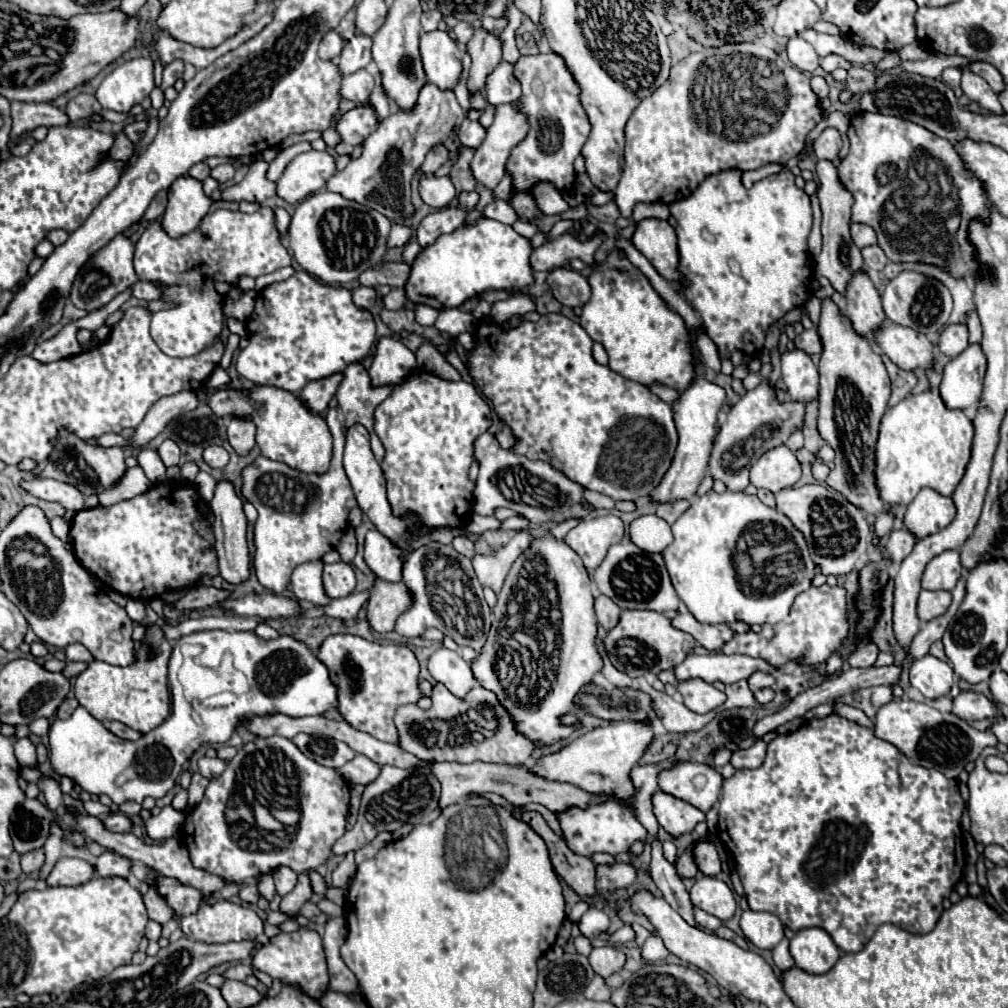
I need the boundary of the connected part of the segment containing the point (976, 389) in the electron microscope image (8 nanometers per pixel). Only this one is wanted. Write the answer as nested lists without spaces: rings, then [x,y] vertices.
[[[971,344],[963,354],[951,358],[943,370],[943,380],[939,392],[943,404],[951,410],[965,410],[979,402],[983,390],[983,374],[987,370],[987,360],[979,344]]]

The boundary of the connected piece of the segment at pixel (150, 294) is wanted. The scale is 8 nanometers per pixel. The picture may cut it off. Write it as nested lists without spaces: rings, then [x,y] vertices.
[[[137,284],[133,294],[141,300],[159,300],[159,288],[155,284]]]

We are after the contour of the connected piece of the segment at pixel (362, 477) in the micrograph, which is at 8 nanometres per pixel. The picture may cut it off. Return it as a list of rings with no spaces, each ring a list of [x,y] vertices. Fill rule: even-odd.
[[[353,424],[351,428],[347,428],[343,466],[345,466],[347,478],[349,478],[349,482],[353,486],[353,492],[355,492],[355,498],[357,498],[359,508],[371,518],[371,522],[377,526],[377,530],[383,532],[385,536],[389,536],[399,546],[407,544],[409,540],[405,536],[405,530],[411,526],[411,522],[417,522],[417,518],[411,516],[411,514],[409,516],[403,516],[403,518],[397,518],[397,516],[391,514],[391,504],[387,502],[387,496],[385,496],[385,476],[383,476],[383,470],[381,470],[379,462],[375,460],[375,456],[371,452],[369,432],[361,424]]]

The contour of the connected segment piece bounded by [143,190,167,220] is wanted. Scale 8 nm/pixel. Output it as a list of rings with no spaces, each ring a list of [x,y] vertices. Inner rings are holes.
[[[161,190],[145,211],[145,216],[143,216],[143,218],[145,218],[145,220],[161,218],[163,212],[165,212],[165,206],[167,206],[167,190]]]

